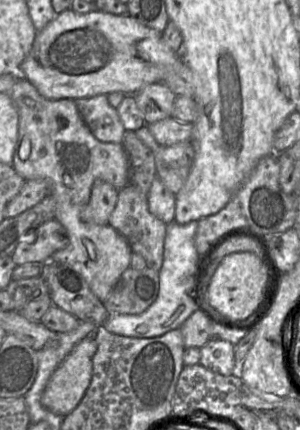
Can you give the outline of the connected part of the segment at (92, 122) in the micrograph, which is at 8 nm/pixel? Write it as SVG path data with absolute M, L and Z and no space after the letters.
M105 94L73 99L91 133L102 142L122 143L125 128Z

